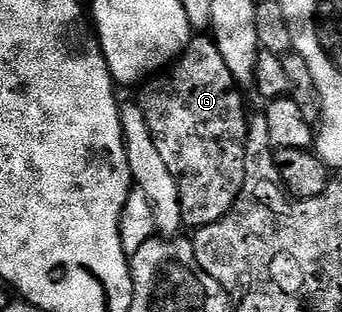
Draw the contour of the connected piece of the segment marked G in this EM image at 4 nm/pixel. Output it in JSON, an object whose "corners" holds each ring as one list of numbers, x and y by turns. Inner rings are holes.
{"corners":[[207,35,192,36,191,42,175,58,170,68,152,76,142,89,143,94,137,97,137,104,149,123,149,129,153,131,157,151,161,151,161,159,165,159,165,165,179,188,184,226,196,230,209,227,209,223,217,223,231,210,245,183,249,112,243,102,244,90,233,79,215,40]]}

